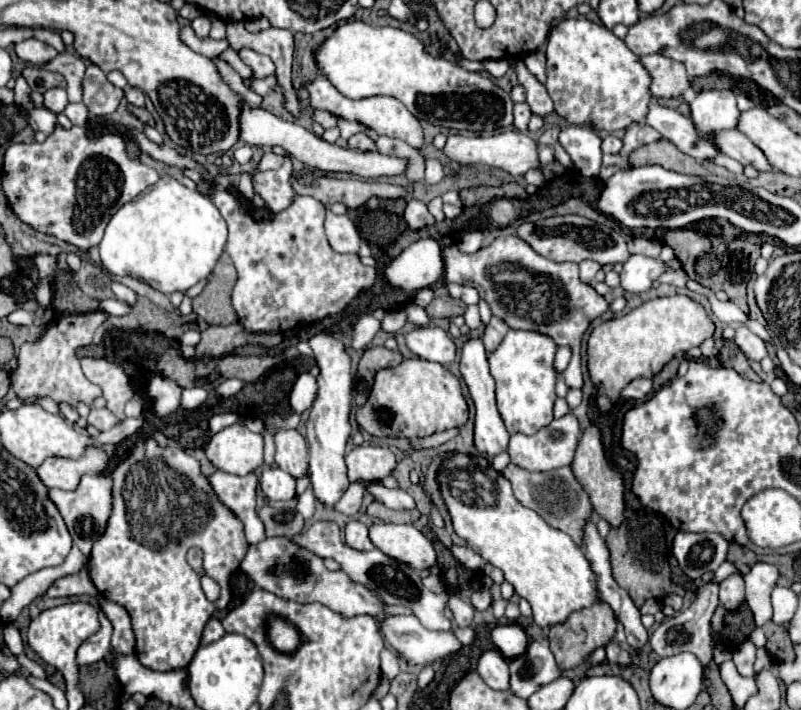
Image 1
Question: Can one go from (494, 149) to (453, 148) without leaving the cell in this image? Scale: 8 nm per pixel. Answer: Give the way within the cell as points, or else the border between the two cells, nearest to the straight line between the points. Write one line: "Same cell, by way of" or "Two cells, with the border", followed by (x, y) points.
Same cell, by way of (475, 144)

